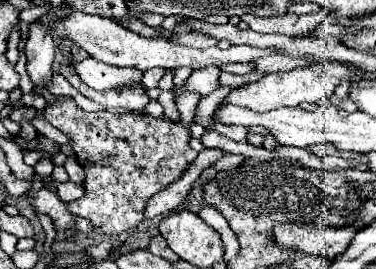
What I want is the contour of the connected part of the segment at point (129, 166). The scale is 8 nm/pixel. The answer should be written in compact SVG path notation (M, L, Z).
M56 96L56 102L46 106L44 116L52 126L74 140L72 148L86 172L86 196L70 202L68 210L76 216L90 218L98 234L116 236L138 226L146 200L178 180L188 162L198 154L190 148L190 132L182 124L152 116L130 112L112 114L106 110L92 114L78 108L70 96Z

